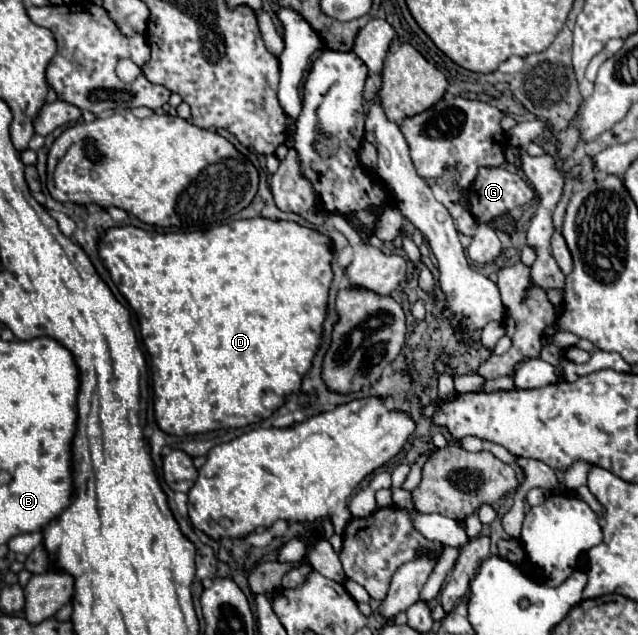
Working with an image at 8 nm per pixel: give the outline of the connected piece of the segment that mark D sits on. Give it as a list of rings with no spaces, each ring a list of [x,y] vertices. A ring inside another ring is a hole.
[[[253,217],[253,219],[239,219],[227,225],[217,225],[207,231],[191,231],[191,233],[149,233],[145,229],[123,225],[113,227],[105,231],[105,235],[99,241],[99,255],[105,261],[105,267],[111,273],[111,279],[115,281],[121,295],[129,301],[129,305],[139,315],[139,327],[141,327],[141,339],[143,345],[151,357],[151,365],[157,373],[153,373],[153,393],[155,393],[155,419],[159,427],[165,433],[173,435],[193,435],[193,433],[205,433],[215,429],[227,429],[227,427],[245,427],[251,423],[259,423],[267,419],[273,411],[265,409],[261,399],[265,391],[271,391],[279,397],[291,395],[299,391],[303,375],[311,369],[313,357],[323,341],[323,321],[327,317],[327,301],[329,301],[329,285],[333,281],[331,271],[331,259],[333,249],[329,243],[329,237],[303,227],[293,221],[277,221],[267,217]]]

